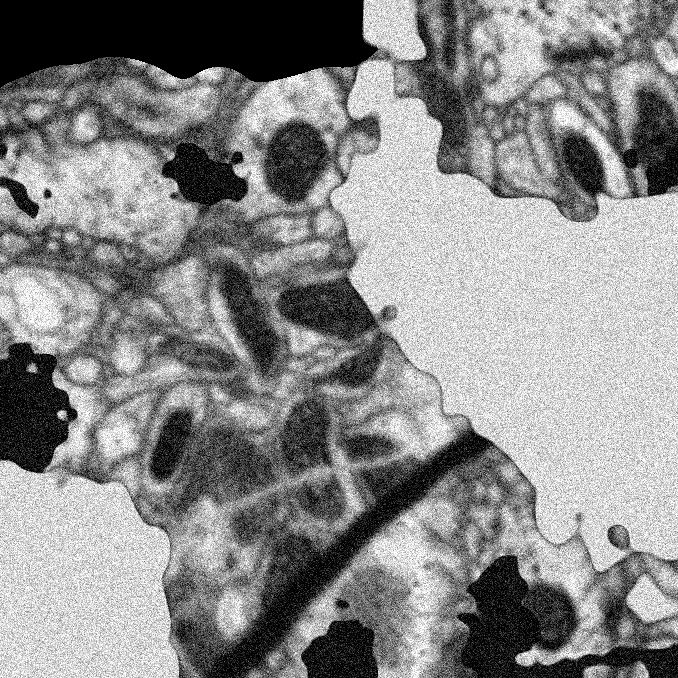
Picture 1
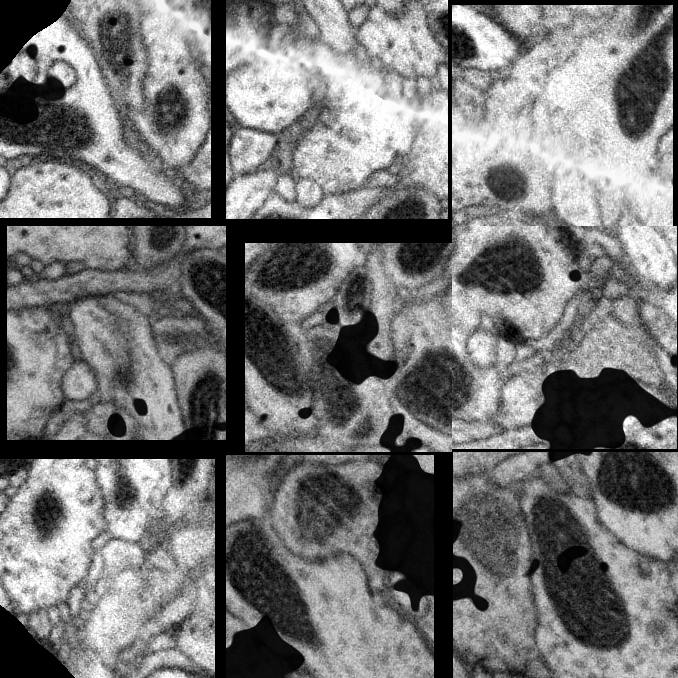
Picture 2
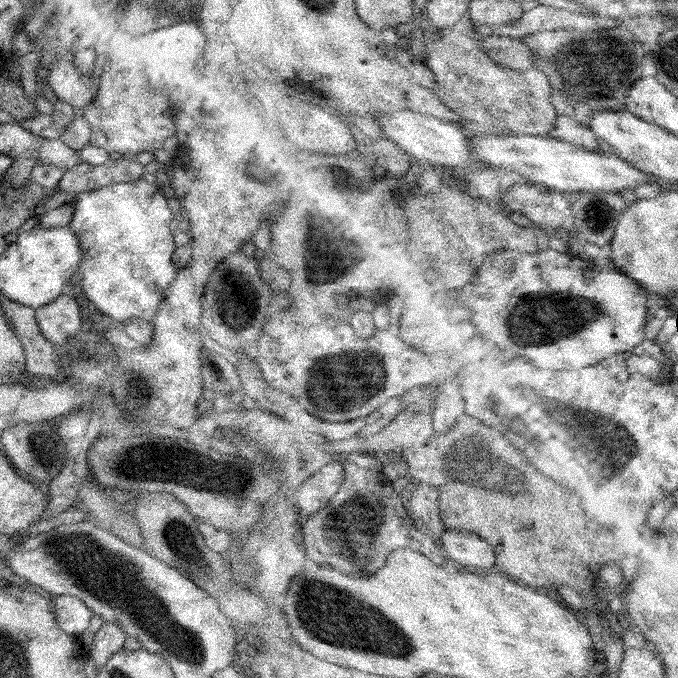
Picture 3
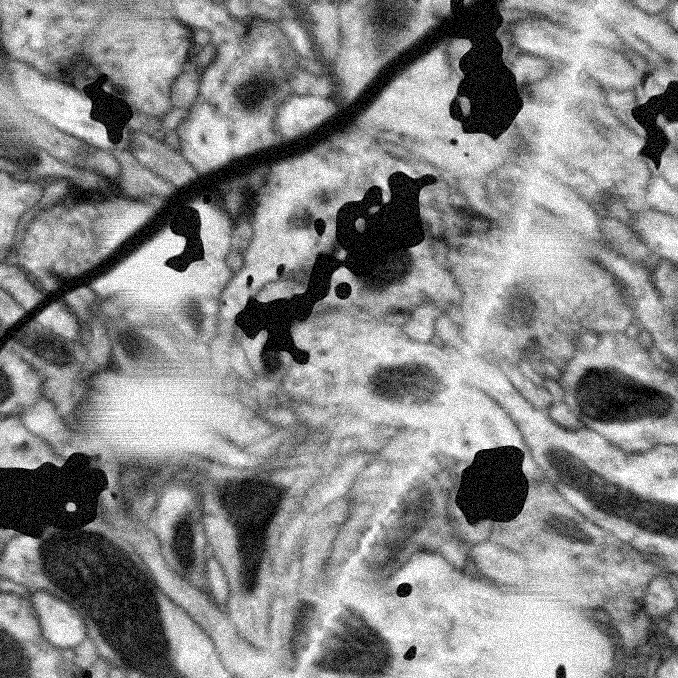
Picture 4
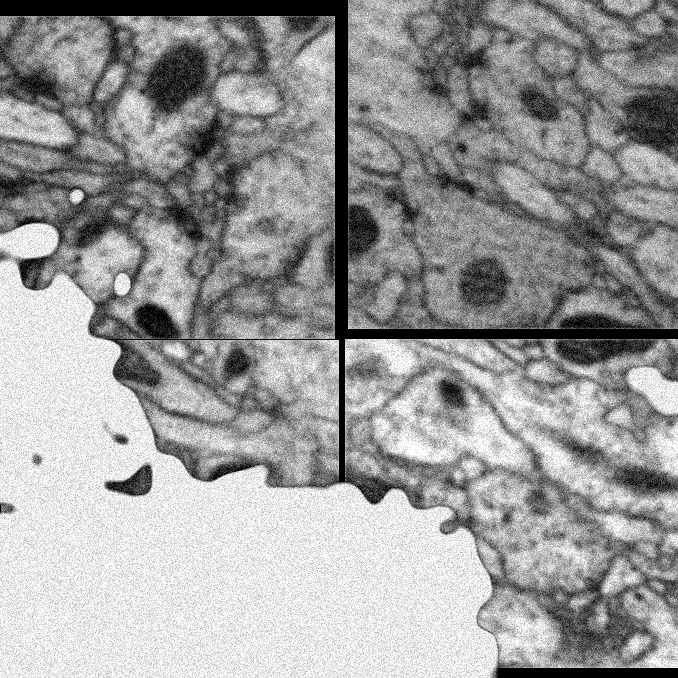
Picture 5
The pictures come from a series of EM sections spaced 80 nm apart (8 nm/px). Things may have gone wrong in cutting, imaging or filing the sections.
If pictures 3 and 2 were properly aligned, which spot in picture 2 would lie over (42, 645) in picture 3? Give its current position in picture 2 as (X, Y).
(33, 382)

